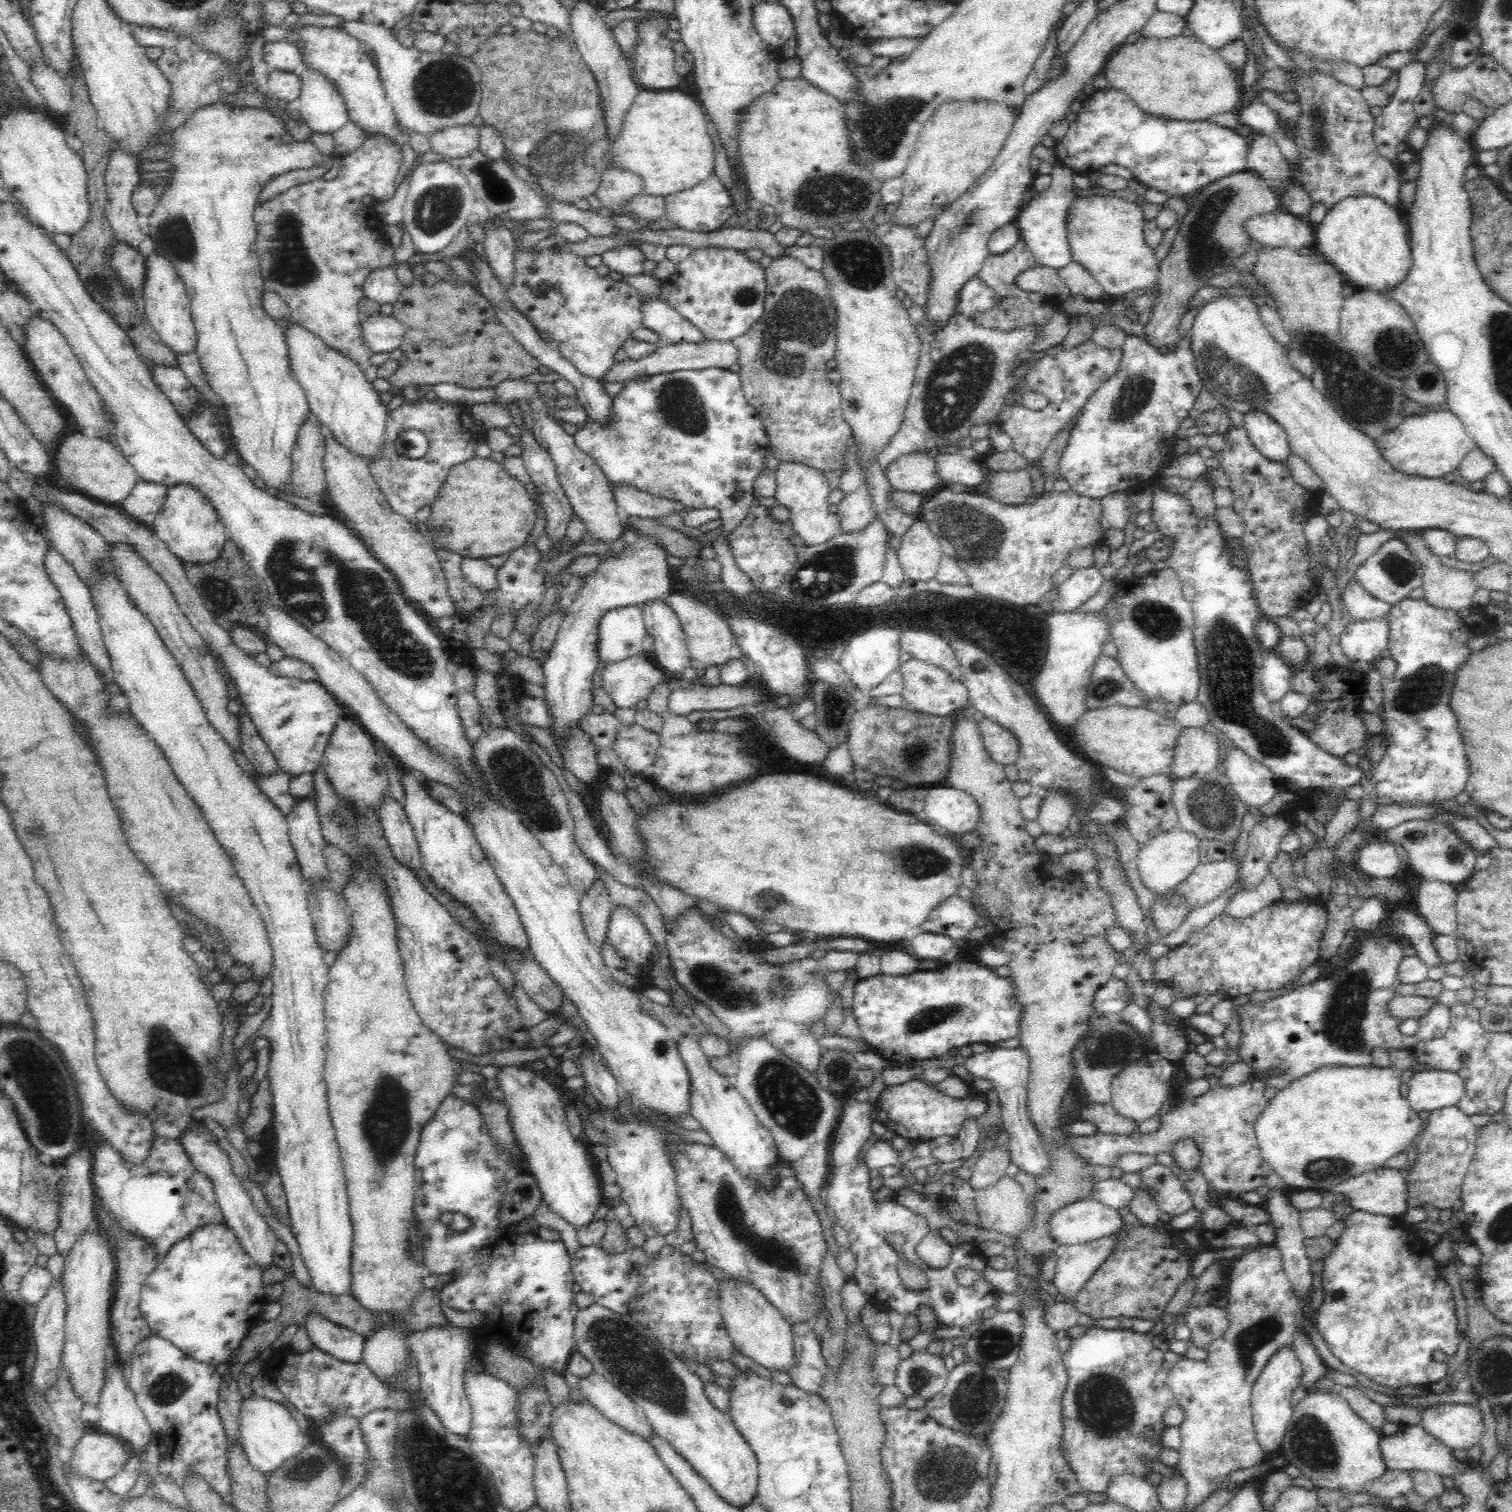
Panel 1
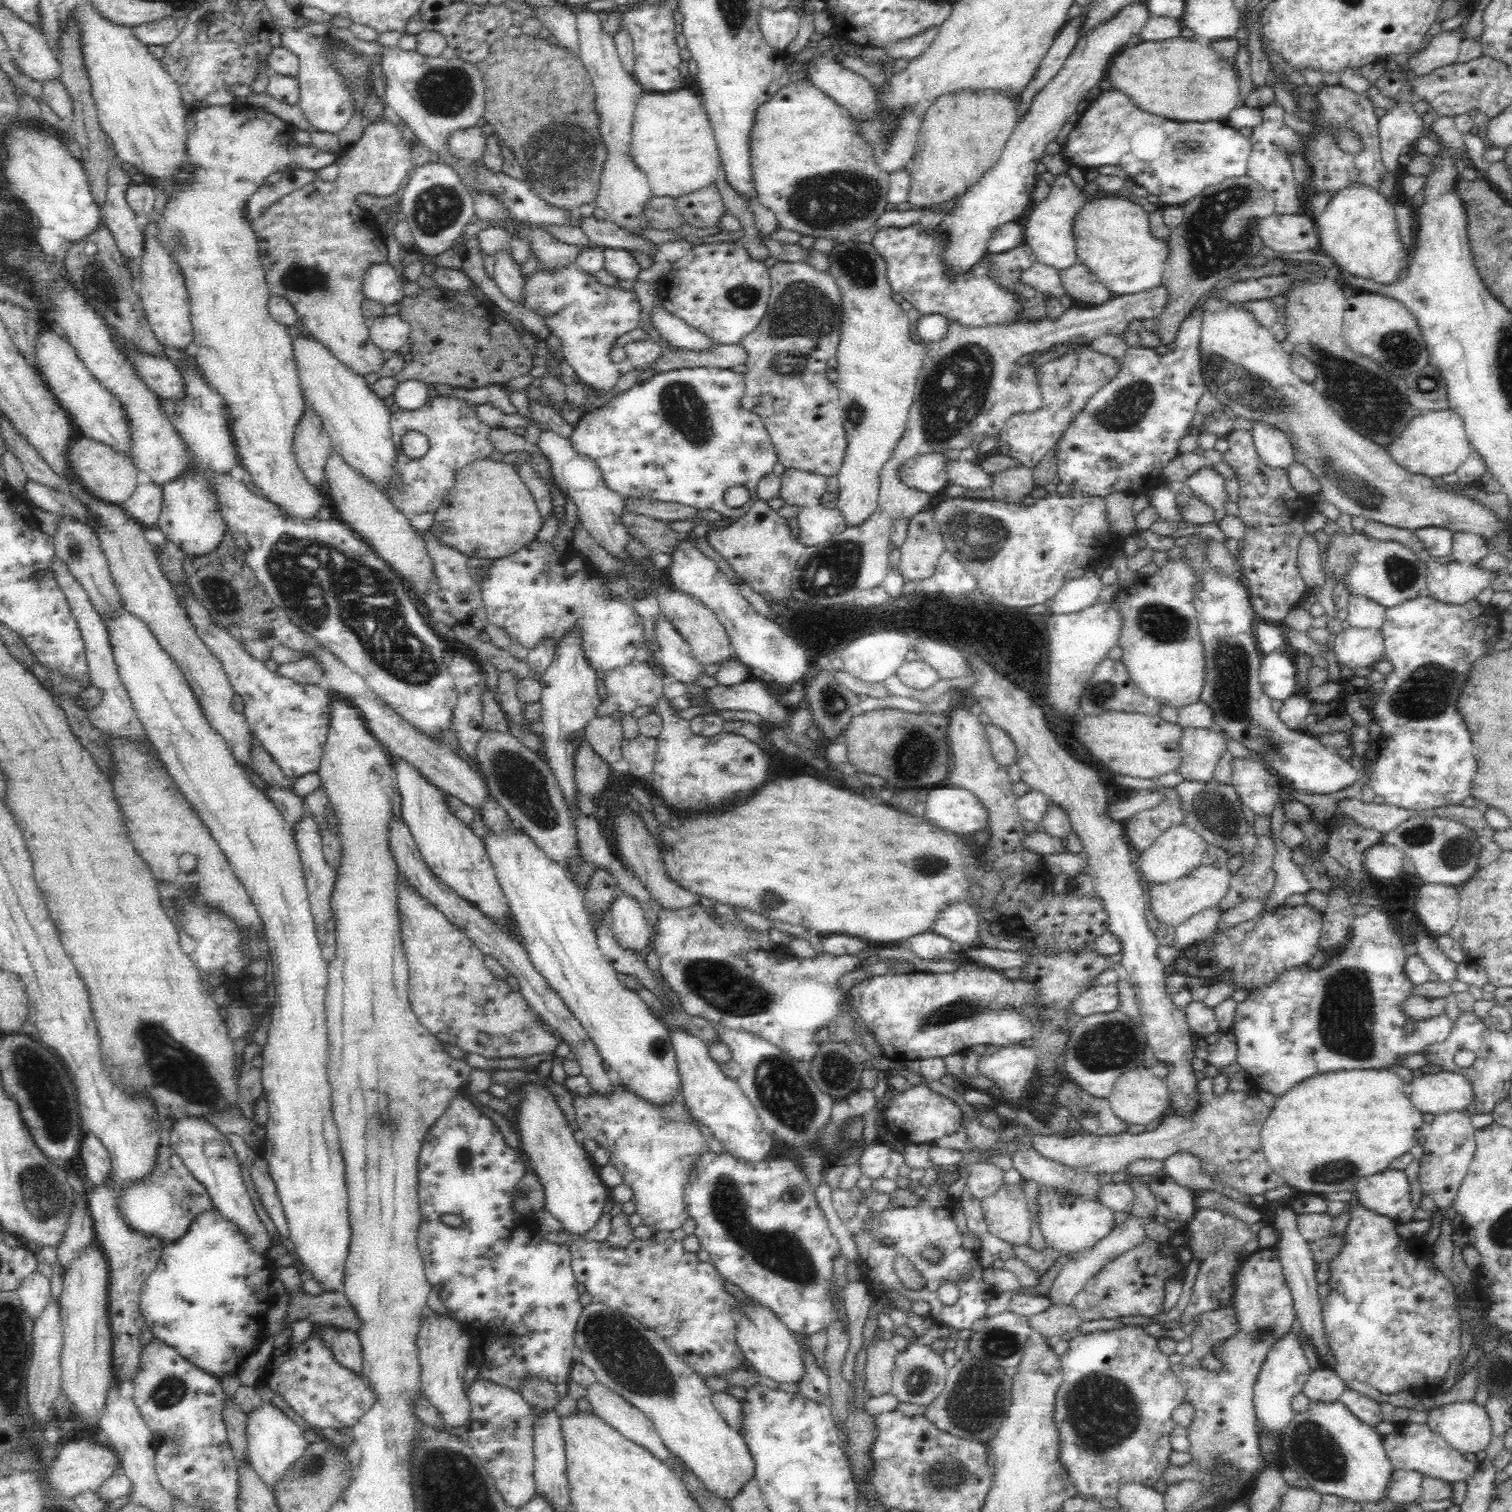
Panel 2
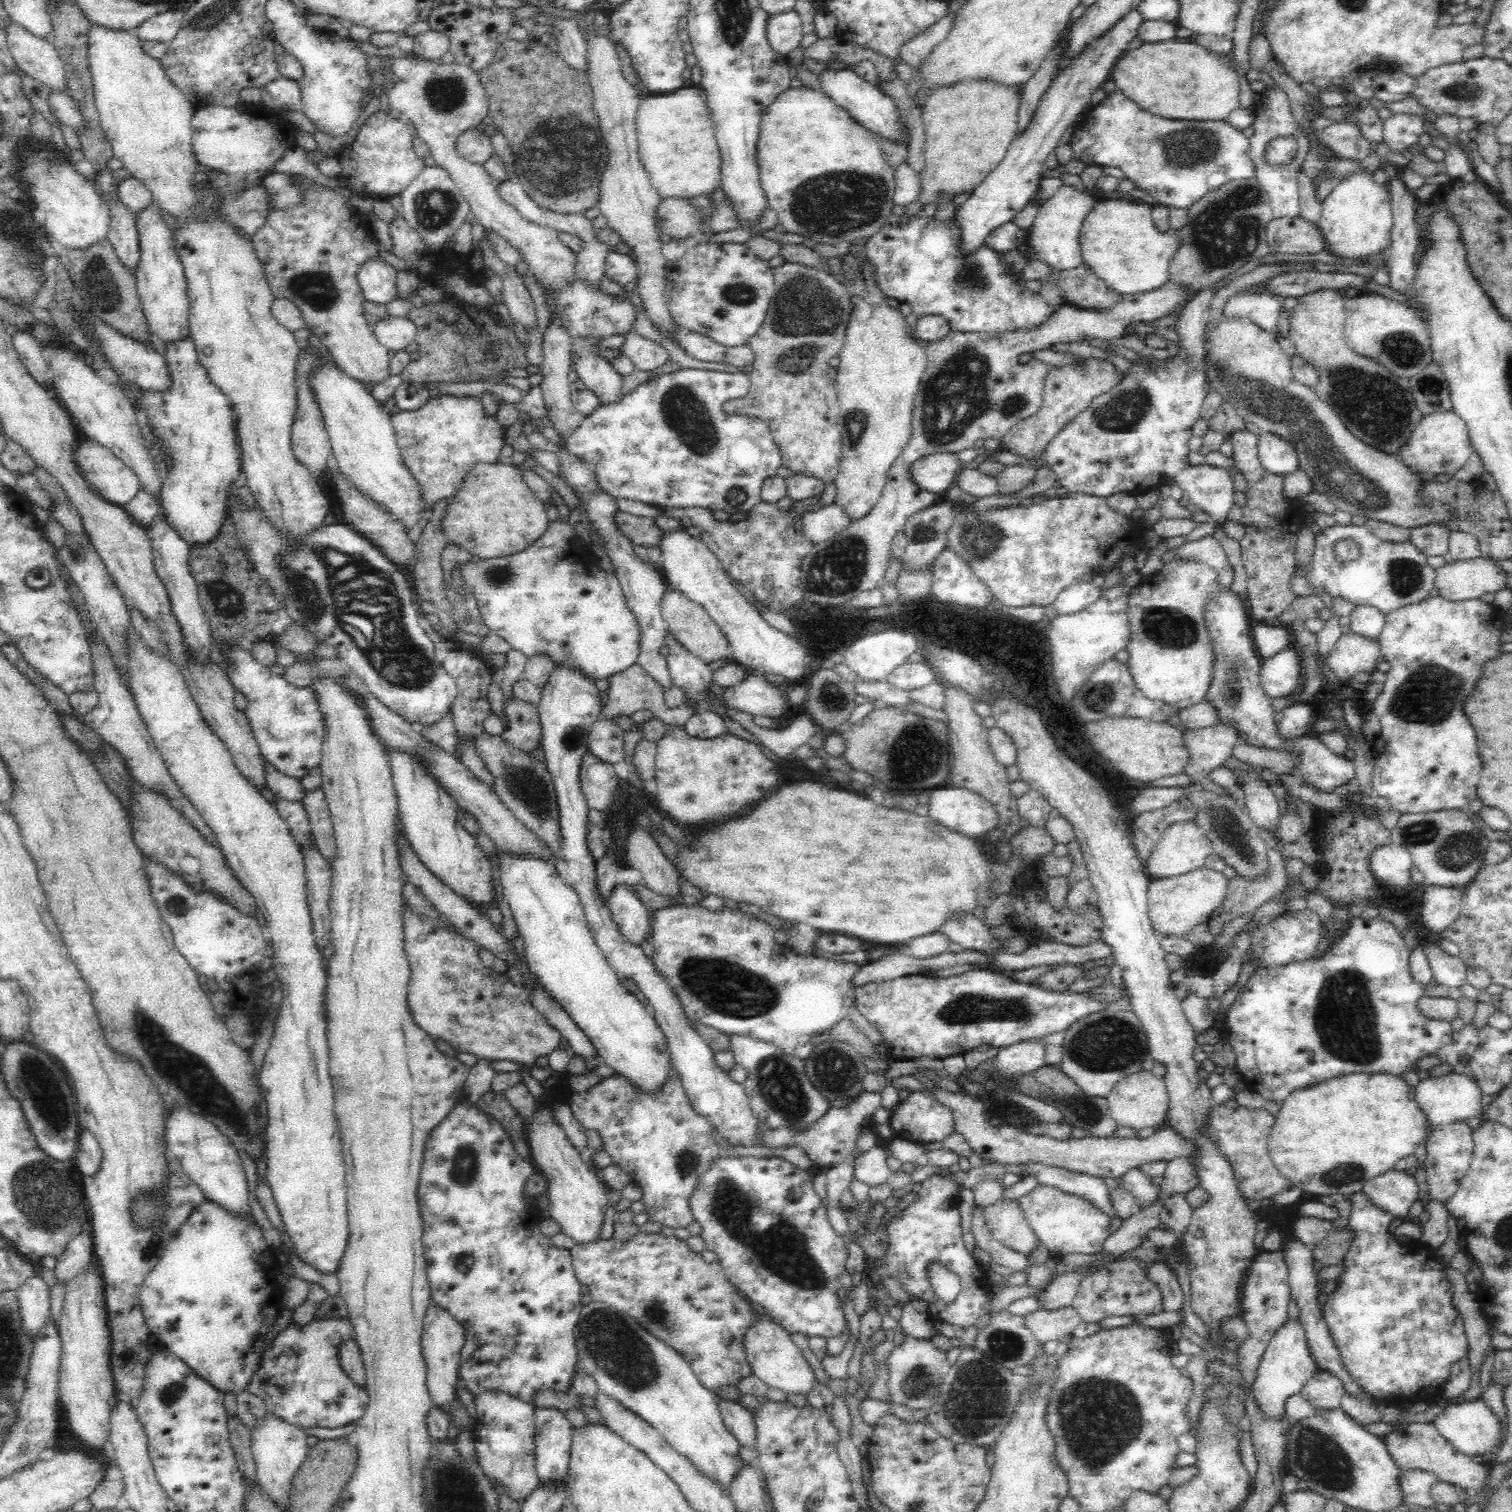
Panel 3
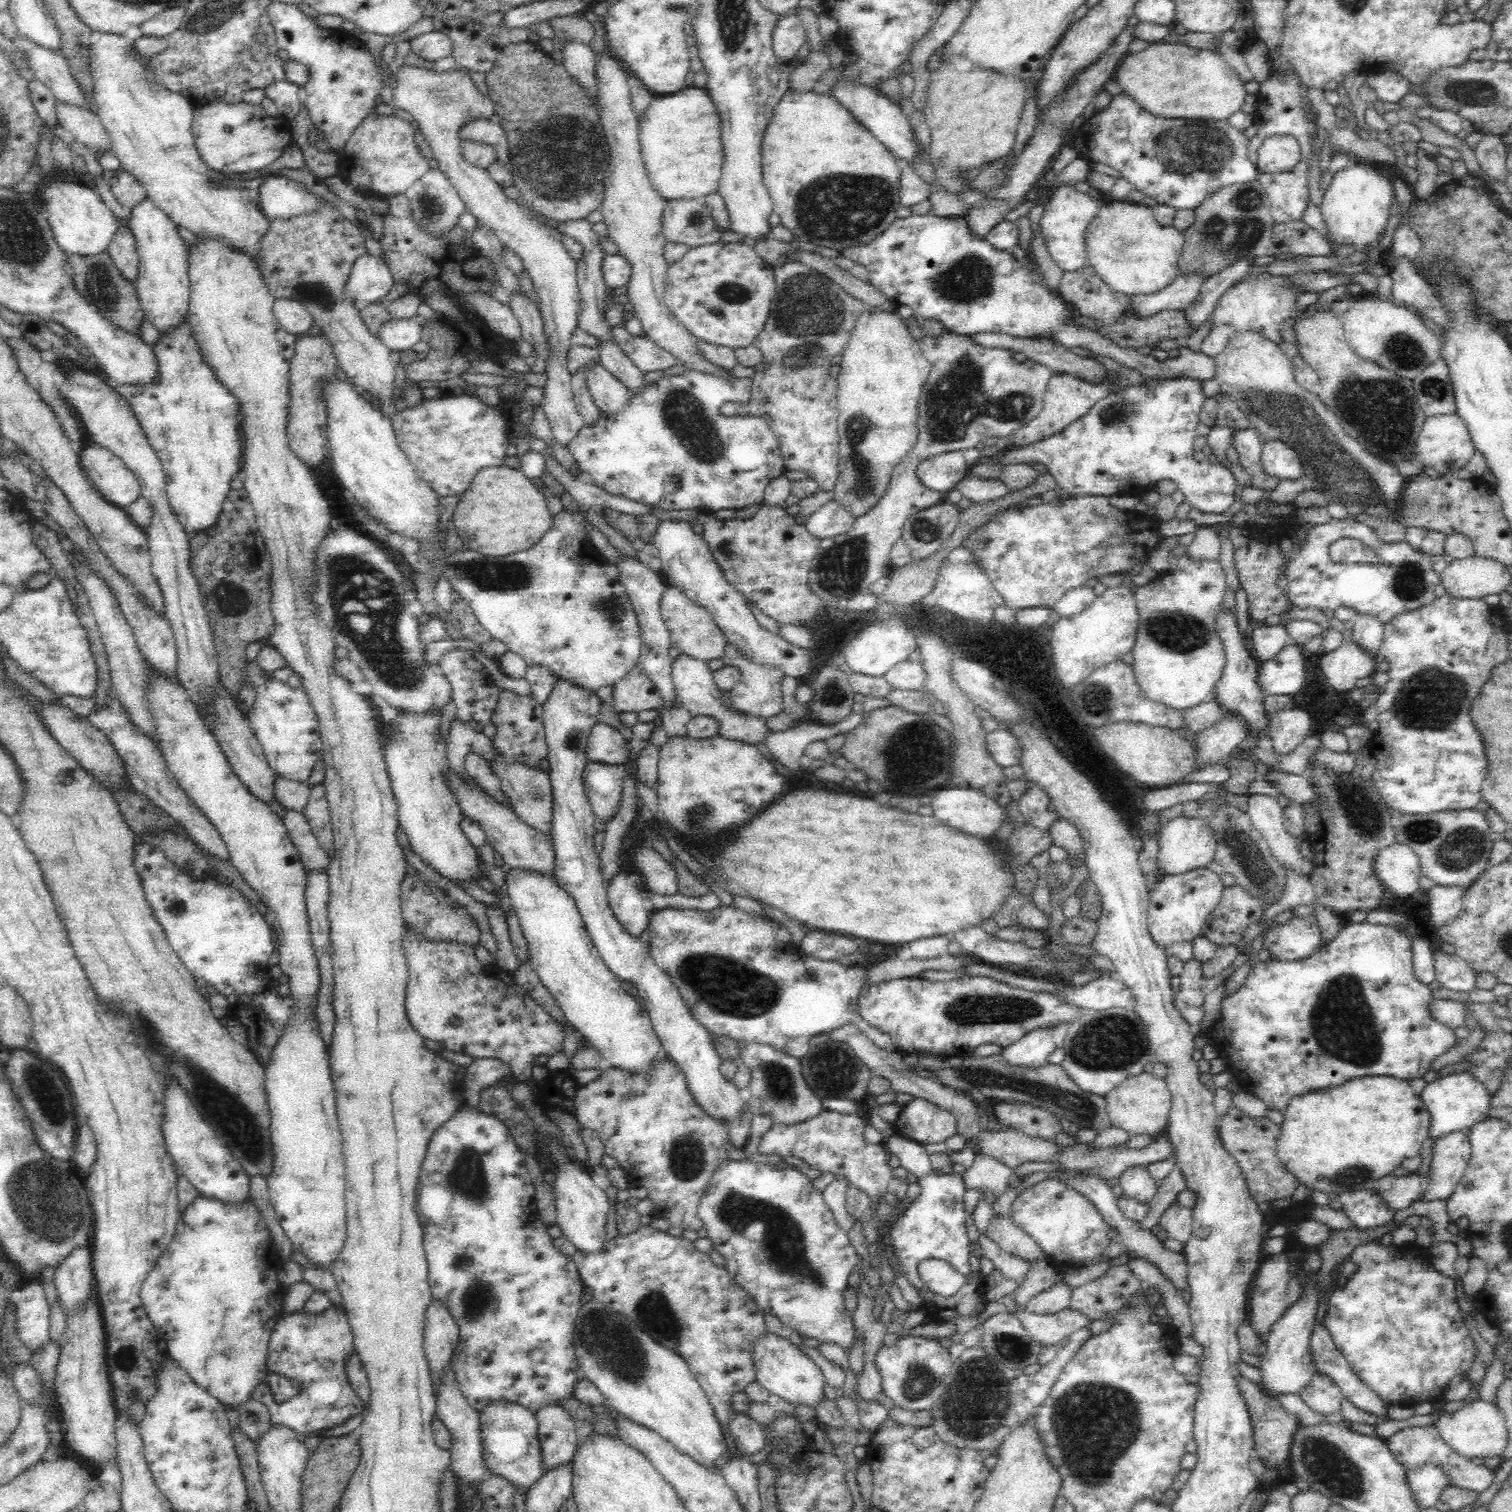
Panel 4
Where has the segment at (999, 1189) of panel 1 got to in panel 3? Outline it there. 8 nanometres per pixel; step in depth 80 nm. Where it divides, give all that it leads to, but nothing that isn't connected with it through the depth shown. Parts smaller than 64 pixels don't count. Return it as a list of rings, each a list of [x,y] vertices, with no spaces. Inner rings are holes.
[[[1000,1198],[983,1207],[983,1215],[990,1234],[1006,1247],[1028,1256],[1038,1246],[1038,1239],[1017,1201]]]

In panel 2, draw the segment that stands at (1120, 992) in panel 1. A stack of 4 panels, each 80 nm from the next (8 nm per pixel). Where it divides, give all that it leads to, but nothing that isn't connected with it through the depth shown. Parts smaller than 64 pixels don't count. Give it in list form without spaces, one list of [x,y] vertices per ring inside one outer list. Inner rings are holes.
[[[1115,983],[1087,988],[1079,993],[1072,1006],[1072,1016],[1112,1012],[1118,1008],[1118,988]]]

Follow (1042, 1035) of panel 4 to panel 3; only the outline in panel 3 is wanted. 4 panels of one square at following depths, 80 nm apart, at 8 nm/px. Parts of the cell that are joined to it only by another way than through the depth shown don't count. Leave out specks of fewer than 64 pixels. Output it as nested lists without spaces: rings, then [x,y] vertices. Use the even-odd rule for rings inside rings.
[[[1028,1038],[1007,1047],[999,1048],[994,1057],[997,1071],[1004,1076],[1030,1074],[1042,1066],[1046,1066],[1045,1045],[1042,1038]]]

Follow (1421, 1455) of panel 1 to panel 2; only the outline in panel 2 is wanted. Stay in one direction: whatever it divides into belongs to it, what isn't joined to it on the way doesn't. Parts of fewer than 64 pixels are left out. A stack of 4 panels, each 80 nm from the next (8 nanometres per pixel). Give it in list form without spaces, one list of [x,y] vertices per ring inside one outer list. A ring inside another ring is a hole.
[[[1408,1423],[1396,1425],[1395,1430],[1383,1438],[1384,1449],[1395,1469],[1417,1470],[1428,1477],[1449,1483],[1465,1482],[1480,1468],[1478,1461],[1470,1461],[1464,1453],[1452,1449],[1440,1434],[1429,1429],[1427,1423]]]

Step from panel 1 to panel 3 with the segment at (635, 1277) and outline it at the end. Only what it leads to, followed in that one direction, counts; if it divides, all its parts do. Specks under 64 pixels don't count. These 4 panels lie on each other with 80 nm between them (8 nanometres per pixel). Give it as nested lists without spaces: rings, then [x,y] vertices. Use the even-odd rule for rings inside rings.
[[[638,1231],[632,1238],[628,1238],[628,1240],[624,1240],[624,1242],[614,1240],[613,1238],[608,1240],[598,1239],[593,1243],[576,1243],[570,1251],[575,1275],[578,1277],[581,1284],[586,1284],[586,1286],[588,1286],[592,1301],[602,1302],[616,1311],[634,1318],[634,1320],[636,1320],[649,1334],[652,1334],[655,1338],[664,1342],[668,1347],[680,1353],[686,1362],[688,1362],[688,1365],[691,1367],[693,1374],[699,1379],[699,1382],[714,1395],[716,1404],[719,1404],[719,1402],[724,1399],[719,1395],[719,1390],[722,1387],[737,1386],[742,1378],[748,1378],[748,1376],[753,1375],[752,1367],[749,1366],[744,1349],[744,1336],[746,1336],[748,1329],[756,1324],[760,1316],[758,1316],[755,1309],[753,1309],[754,1304],[746,1299],[746,1296],[742,1295],[737,1289],[737,1286],[734,1286],[728,1280],[728,1277],[723,1273],[723,1269],[719,1263],[716,1261],[712,1263],[705,1261],[701,1253],[694,1252],[688,1247],[686,1240],[679,1239],[675,1235],[666,1236],[661,1232],[646,1233]]]

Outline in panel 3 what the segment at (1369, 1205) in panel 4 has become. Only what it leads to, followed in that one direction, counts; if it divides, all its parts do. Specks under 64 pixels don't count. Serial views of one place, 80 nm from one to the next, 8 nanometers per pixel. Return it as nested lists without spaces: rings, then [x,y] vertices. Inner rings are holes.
[[[1358,1191],[1354,1194],[1346,1195],[1346,1199],[1351,1202],[1351,1211],[1348,1216],[1347,1226],[1351,1229],[1351,1232],[1355,1234],[1351,1240],[1351,1244],[1347,1253],[1345,1254],[1344,1264],[1346,1264],[1346,1272],[1340,1276],[1340,1279],[1332,1284],[1330,1288],[1330,1295],[1328,1295],[1328,1302],[1323,1308],[1324,1321],[1327,1323],[1328,1329],[1336,1349],[1340,1351],[1340,1357],[1342,1357],[1342,1363],[1344,1363],[1344,1369],[1352,1375],[1352,1379],[1363,1387],[1365,1392],[1378,1401],[1384,1401],[1395,1405],[1406,1404],[1410,1406],[1409,1402],[1420,1402],[1422,1396],[1412,1396],[1412,1394],[1424,1394],[1424,1398],[1430,1394],[1430,1392],[1440,1392],[1440,1386],[1448,1381],[1451,1375],[1451,1368],[1454,1363],[1461,1362],[1465,1357],[1469,1357],[1468,1336],[1464,1327],[1464,1318],[1460,1315],[1460,1312],[1454,1307],[1452,1303],[1453,1293],[1451,1284],[1440,1261],[1436,1260],[1433,1256],[1433,1250],[1429,1245],[1426,1245],[1422,1240],[1410,1240],[1400,1241],[1400,1238],[1396,1238],[1396,1234],[1392,1234],[1392,1215],[1377,1206],[1374,1206],[1370,1199],[1362,1192]]]

